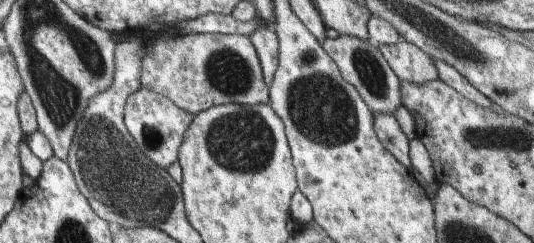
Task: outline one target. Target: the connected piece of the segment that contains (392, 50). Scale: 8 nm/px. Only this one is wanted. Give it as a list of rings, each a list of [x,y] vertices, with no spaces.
[[[410,43],[383,44],[377,49],[400,82],[421,85],[438,79],[432,57]]]

